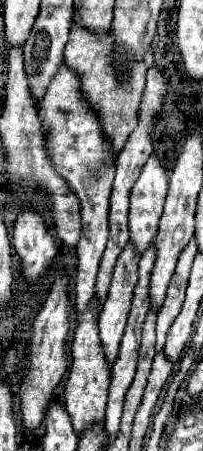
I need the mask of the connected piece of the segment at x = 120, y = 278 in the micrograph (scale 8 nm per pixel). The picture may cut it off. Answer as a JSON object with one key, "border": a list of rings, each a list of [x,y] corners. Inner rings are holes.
{"border":[[[128,241],[128,245],[122,249],[122,255],[118,257],[118,263],[114,265],[110,291],[100,313],[100,339],[110,365],[116,359],[118,345],[126,329],[132,291],[138,281],[138,259],[140,257],[134,251],[134,245]]]}

